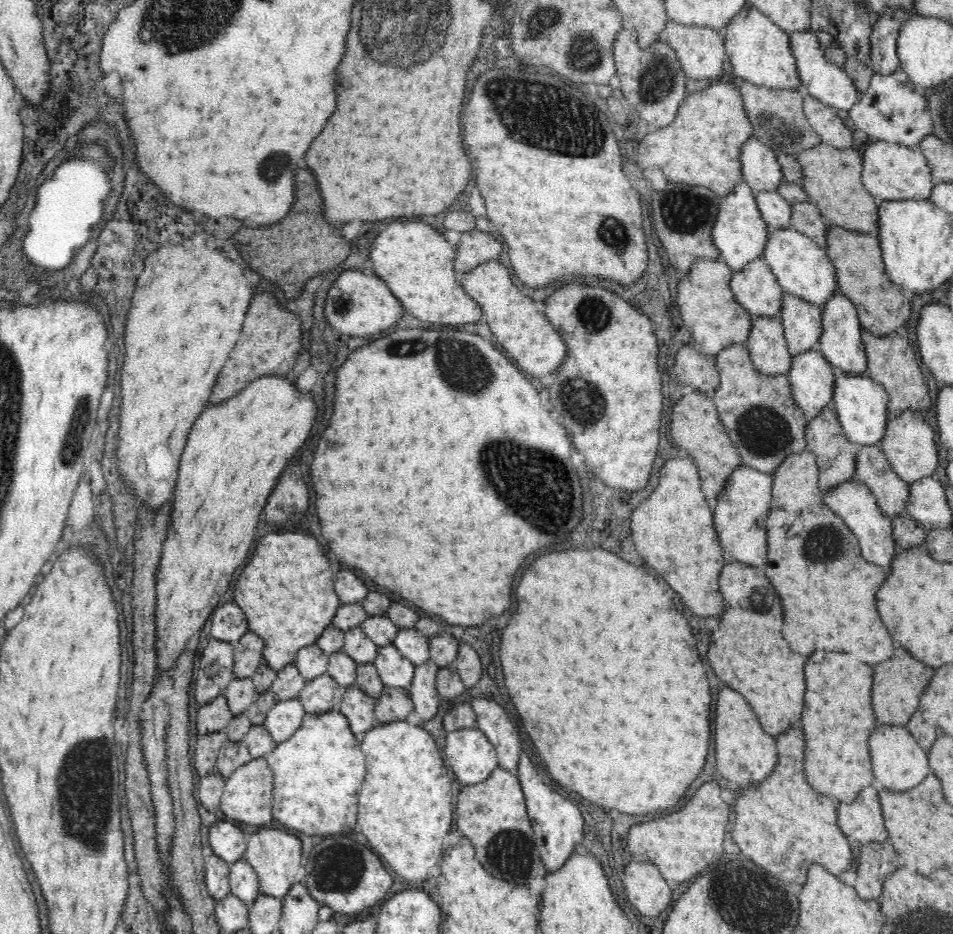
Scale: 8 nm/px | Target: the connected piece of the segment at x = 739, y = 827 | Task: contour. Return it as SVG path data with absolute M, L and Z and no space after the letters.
M798 728L778 734L775 738L779 756L777 765L765 781L748 787L744 796L738 798L734 808L736 824L730 832L746 856L796 889L807 881L812 864L818 864L839 877L855 863L850 838L839 828L834 802L814 790L807 781L802 754L802 746L806 746L804 740L802 730Z

